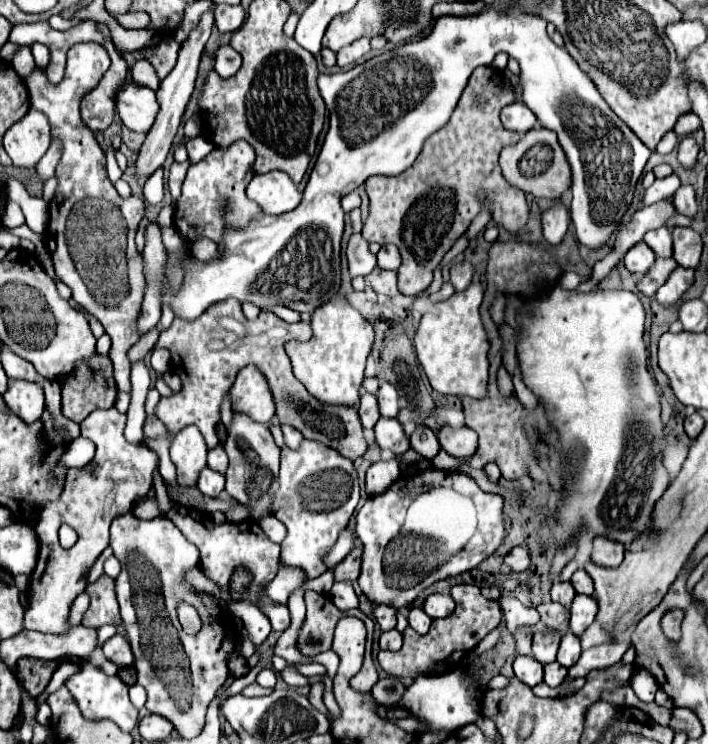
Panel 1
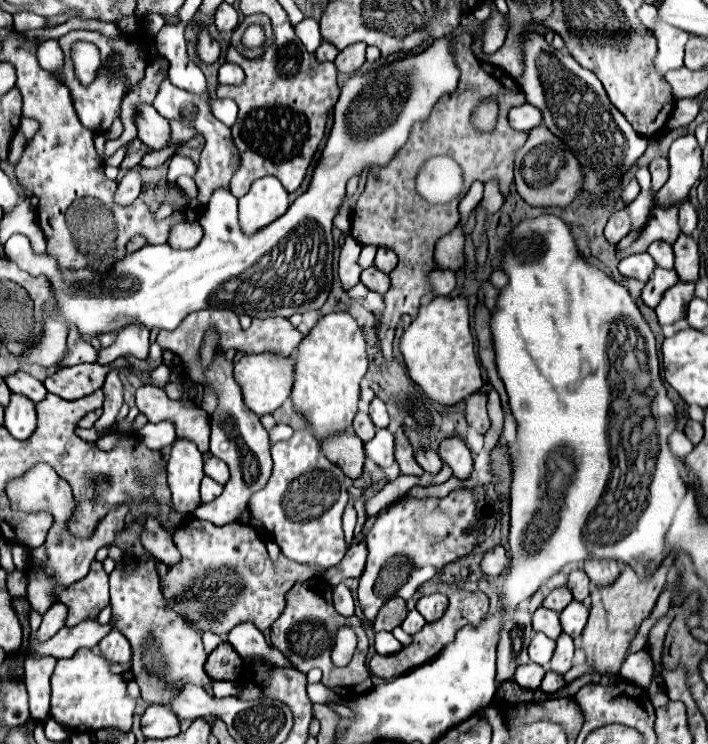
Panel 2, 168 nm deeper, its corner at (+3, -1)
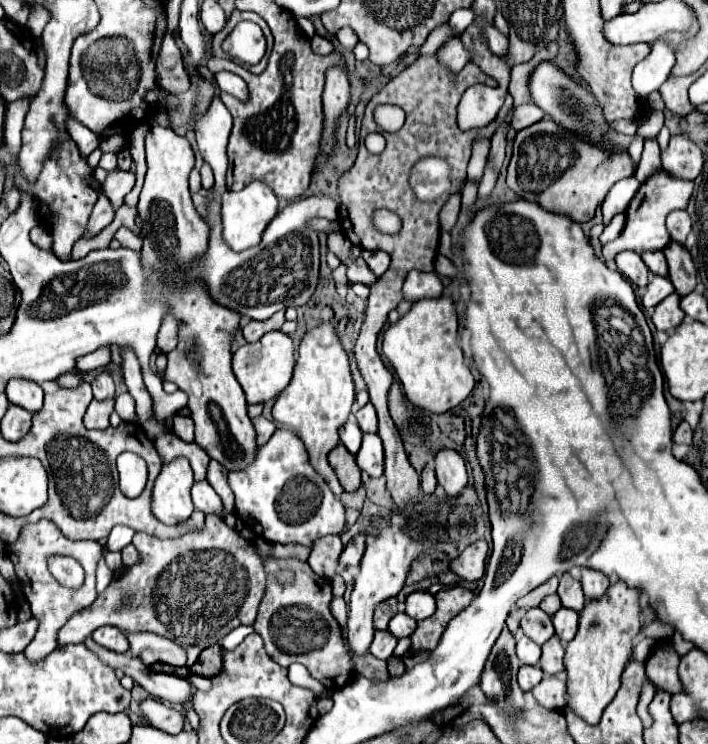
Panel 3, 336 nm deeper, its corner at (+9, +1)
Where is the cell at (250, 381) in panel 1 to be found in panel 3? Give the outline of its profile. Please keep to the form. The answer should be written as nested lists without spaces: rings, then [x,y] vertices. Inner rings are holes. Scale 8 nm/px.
[[[269,332],[261,340],[241,346],[233,354],[233,374],[247,396],[247,404],[261,404],[273,400],[281,394],[281,390],[285,390],[285,386],[291,382],[291,374],[295,366],[293,354],[295,354],[293,342],[283,332]]]

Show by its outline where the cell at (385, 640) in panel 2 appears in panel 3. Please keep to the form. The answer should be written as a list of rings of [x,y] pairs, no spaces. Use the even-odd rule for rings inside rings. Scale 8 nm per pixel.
[[[375,630],[375,638],[373,638],[373,642],[371,642],[369,652],[371,652],[375,658],[387,660],[387,658],[393,656],[395,644],[397,644],[397,638],[395,638],[389,630]]]

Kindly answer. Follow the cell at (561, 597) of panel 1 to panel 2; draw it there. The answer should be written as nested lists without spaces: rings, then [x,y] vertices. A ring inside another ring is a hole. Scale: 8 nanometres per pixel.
[[[555,588],[545,600],[543,600],[543,608],[549,608],[549,610],[555,610],[555,612],[563,612],[569,602],[573,600],[571,592],[567,588]]]

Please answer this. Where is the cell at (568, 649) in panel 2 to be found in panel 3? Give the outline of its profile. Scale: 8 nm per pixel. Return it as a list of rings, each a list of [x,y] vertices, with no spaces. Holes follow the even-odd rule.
[[[557,636],[549,638],[549,642],[543,644],[543,656],[541,656],[541,670],[545,676],[553,676],[565,668],[563,664],[565,648],[561,646],[561,640]]]

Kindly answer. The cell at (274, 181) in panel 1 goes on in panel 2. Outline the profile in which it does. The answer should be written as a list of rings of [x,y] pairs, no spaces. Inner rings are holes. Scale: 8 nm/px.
[[[273,176],[259,178],[251,184],[251,190],[239,198],[239,226],[247,236],[251,236],[283,216],[287,208],[289,194],[279,180]]]

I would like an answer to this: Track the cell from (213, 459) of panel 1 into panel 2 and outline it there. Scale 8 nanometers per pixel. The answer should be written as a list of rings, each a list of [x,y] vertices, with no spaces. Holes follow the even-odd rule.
[[[215,456],[205,462],[205,474],[207,474],[209,478],[217,480],[221,486],[227,484],[227,480],[229,480],[229,468],[227,468],[227,464],[225,464],[223,460],[215,458]]]

